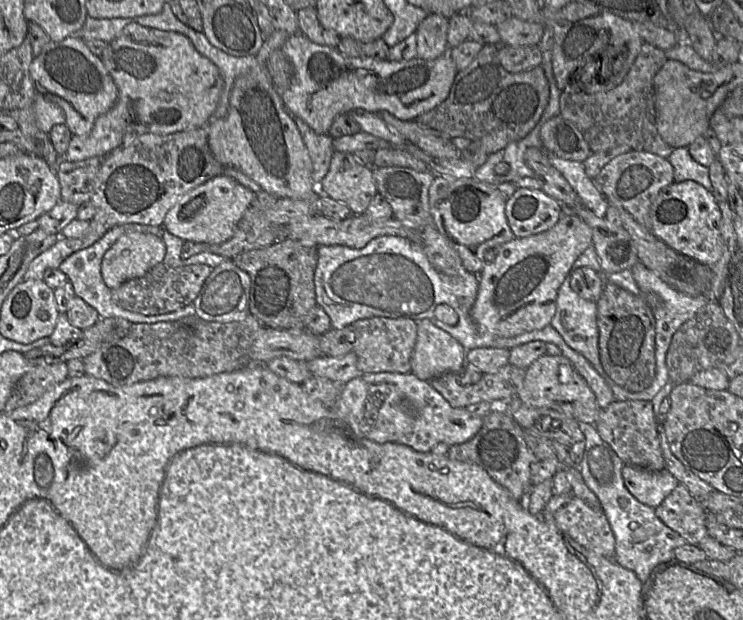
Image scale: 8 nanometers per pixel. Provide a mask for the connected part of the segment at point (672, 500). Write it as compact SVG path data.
M682 484L676 486L655 508L656 516L667 527L683 537L687 544L695 546L708 536L706 513L702 503Z

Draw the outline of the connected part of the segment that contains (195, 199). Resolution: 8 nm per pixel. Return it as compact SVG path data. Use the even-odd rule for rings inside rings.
M218 175L182 196L166 214L163 227L184 242L222 243L234 235L254 198L255 193L234 178Z

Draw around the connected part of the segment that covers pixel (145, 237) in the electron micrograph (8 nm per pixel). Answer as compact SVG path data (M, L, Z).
M143 232L122 235L105 253L101 275L109 289L144 276L164 260L166 245L162 237Z

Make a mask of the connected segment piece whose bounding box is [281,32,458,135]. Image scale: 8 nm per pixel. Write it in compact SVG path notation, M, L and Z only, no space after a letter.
M296 33L295 35L291 35L285 43L281 47L282 52L286 55L286 57L290 60L293 65L294 74L291 80L289 87L281 93L281 99L285 105L285 108L289 112L289 114L294 114L298 118L300 118L305 124L309 126L309 128L319 135L326 135L334 121L334 119L341 115L347 114L353 109L364 109L369 112L378 113L380 111L387 111L391 113L396 118L403 120L403 121L410 121L415 120L419 115L432 110L433 108L440 105L444 102L450 92L451 86L454 82L454 79L458 73L456 65L451 57L451 48L447 49L444 54L440 57L433 59L433 60L425 60L415 57L408 61L390 61L388 59L374 59L374 58L354 58L354 57L347 57L340 53L337 48L328 47L326 45L319 45L311 40L309 40L306 36L301 33Z

